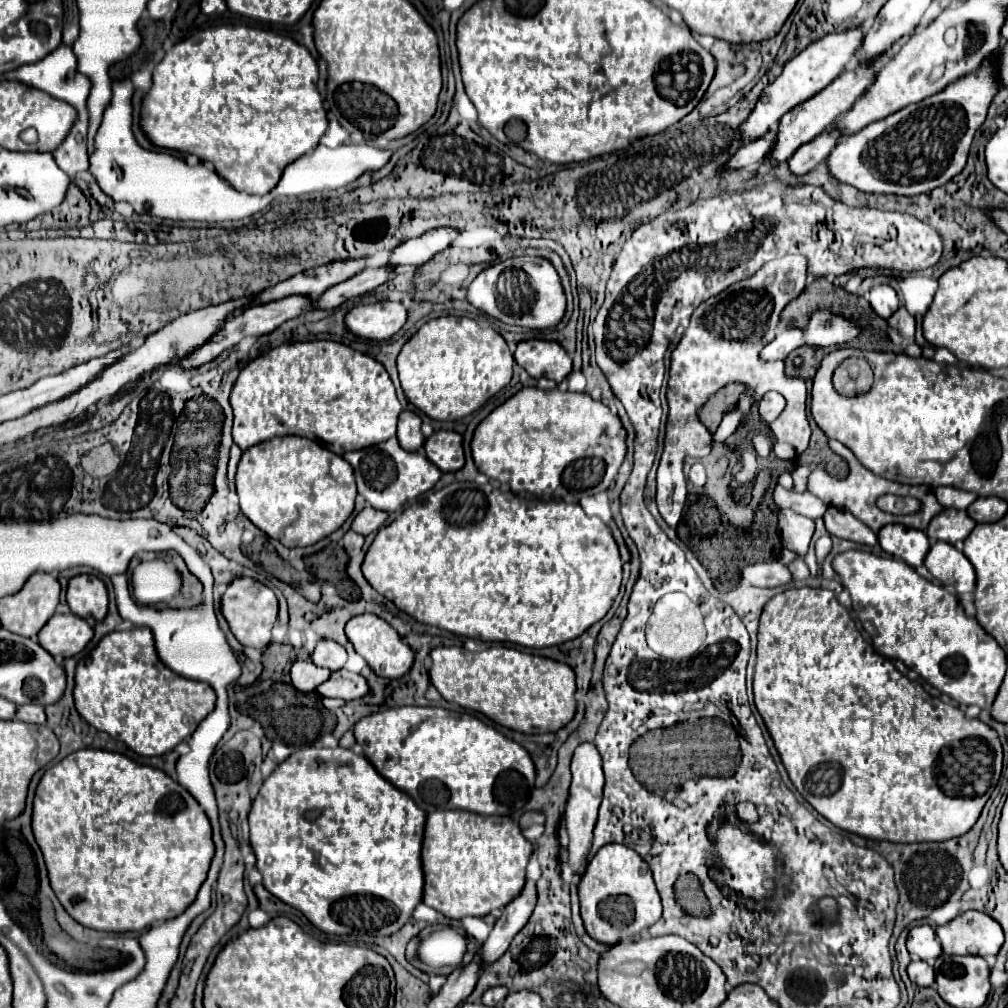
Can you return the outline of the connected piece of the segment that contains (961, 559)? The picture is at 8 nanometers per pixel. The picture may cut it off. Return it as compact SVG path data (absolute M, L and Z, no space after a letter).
M932 545L924 561L926 569L942 581L942 585L952 583L956 595L974 593L976 589L976 575L972 563L958 551L954 545Z

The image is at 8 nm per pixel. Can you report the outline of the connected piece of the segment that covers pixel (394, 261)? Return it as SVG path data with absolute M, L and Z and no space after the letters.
M432 229L416 239L408 239L392 249L388 265L392 269L404 267L404 265L418 267L426 263L432 255L444 251L456 239L456 235L458 233L454 229Z

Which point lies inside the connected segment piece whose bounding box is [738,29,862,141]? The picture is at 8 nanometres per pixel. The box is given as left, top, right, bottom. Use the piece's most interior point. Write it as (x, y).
(819, 64)

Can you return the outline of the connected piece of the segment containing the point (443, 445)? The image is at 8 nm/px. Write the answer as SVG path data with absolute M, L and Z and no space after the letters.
M434 431L424 443L428 459L442 471L458 471L464 467L462 435L456 431Z

